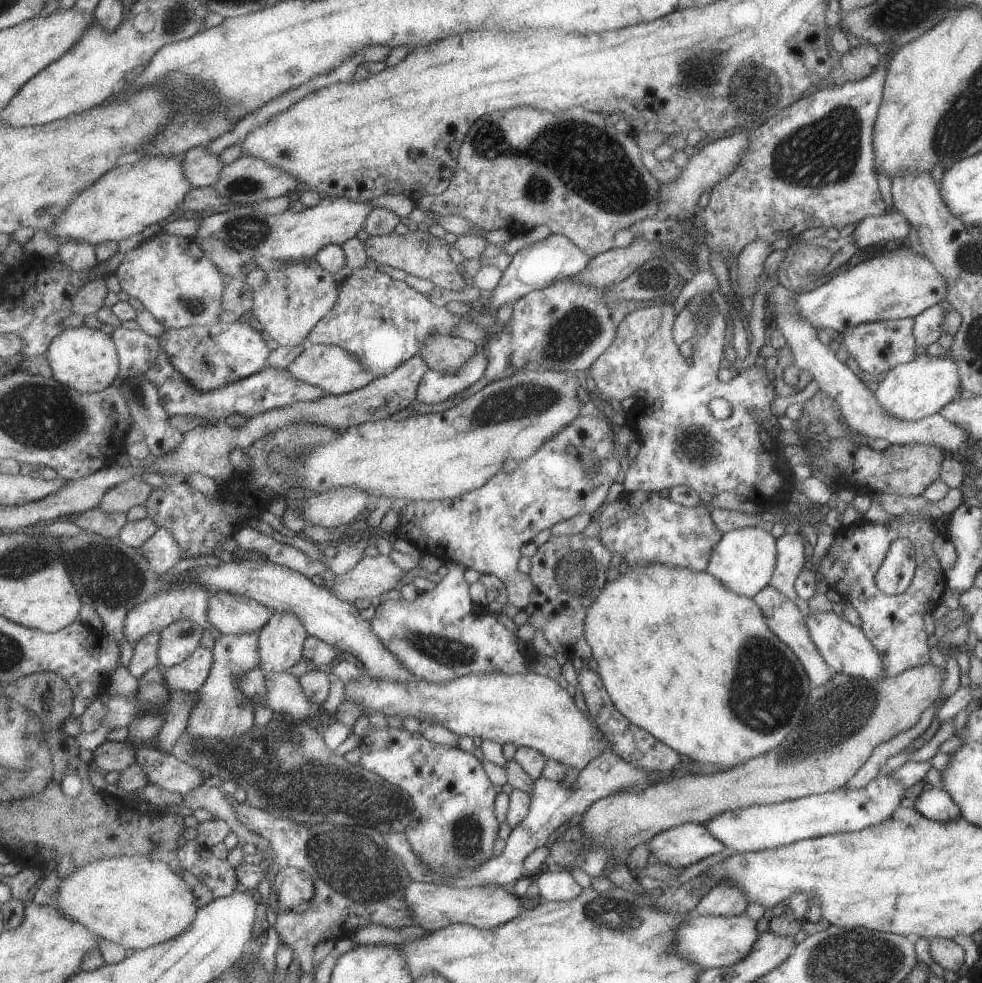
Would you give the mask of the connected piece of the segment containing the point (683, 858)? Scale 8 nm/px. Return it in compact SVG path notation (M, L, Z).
M687 823L660 832L647 844L651 854L674 869L685 869L725 849L724 844L699 823Z

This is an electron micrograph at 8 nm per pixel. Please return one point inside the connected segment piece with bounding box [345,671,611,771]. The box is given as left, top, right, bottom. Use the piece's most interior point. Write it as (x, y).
(527, 709)

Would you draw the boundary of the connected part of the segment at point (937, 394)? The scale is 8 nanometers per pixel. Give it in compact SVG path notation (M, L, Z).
M950 352L944 357L931 355L917 356L913 362L903 363L892 368L881 380L873 393L875 400L889 416L900 421L918 421L922 418L940 413L961 389L956 362Z

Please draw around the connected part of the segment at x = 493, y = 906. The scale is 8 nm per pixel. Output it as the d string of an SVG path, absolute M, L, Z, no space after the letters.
M414 881L407 884L406 902L408 909L416 919L419 919L417 924L428 931L438 931L439 929L446 929L452 924L465 923L470 924L480 929L496 929L501 925L506 925L508 922L515 920L523 914L526 909L522 898L512 894L509 886L482 886L482 887L467 887L459 888L448 883L422 883L421 881Z

